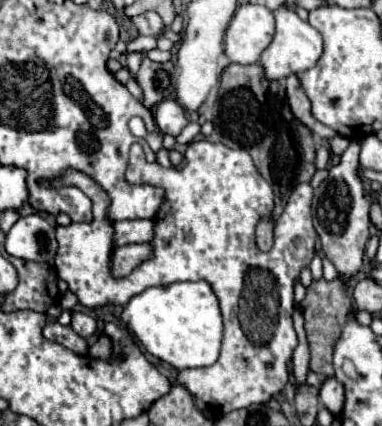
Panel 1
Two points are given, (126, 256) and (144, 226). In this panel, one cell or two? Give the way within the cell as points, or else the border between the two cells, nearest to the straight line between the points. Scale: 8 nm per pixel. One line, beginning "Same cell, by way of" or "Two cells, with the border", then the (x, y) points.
Two cells, with the border (113, 251), (125, 245), (150, 243)

